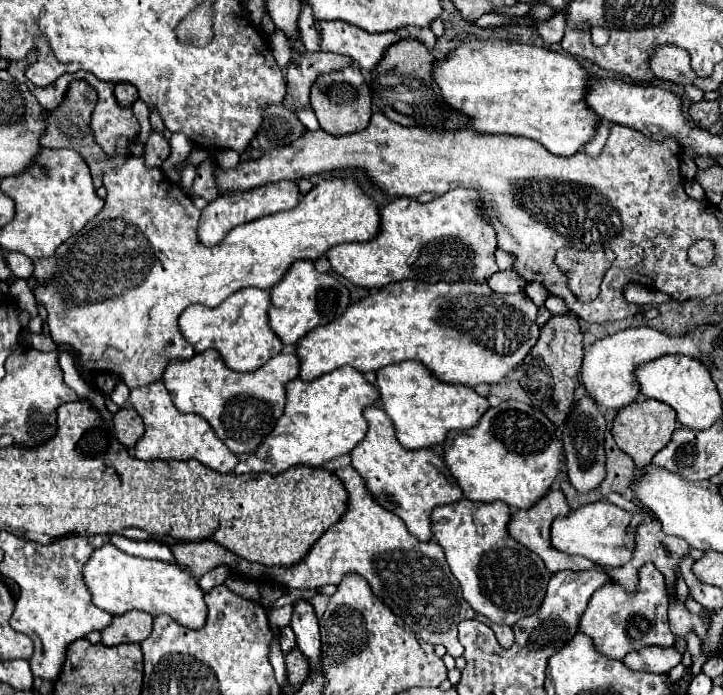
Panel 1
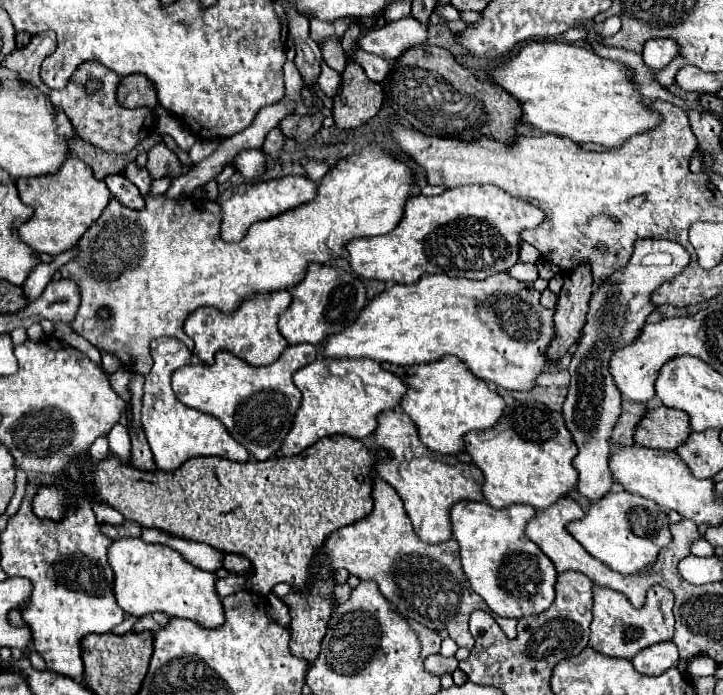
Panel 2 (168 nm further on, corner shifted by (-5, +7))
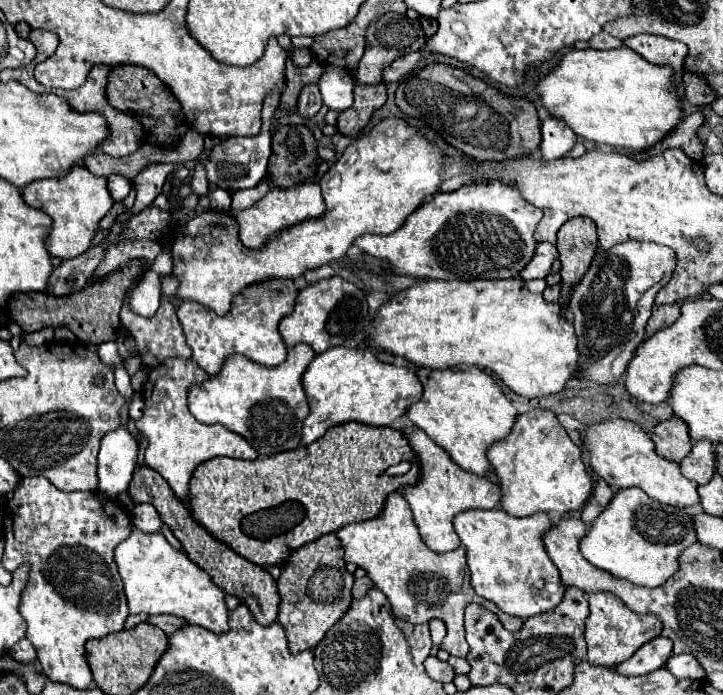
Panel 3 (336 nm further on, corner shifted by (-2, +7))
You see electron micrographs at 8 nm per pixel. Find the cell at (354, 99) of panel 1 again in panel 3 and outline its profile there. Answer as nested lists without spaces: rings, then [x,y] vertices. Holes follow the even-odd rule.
[[[355,80],[355,102],[351,108],[343,110],[337,118],[337,130],[349,138],[355,138],[369,122],[373,110],[381,108],[387,100],[387,94],[385,94],[385,84],[375,84],[375,86],[369,86],[369,84],[359,84]]]

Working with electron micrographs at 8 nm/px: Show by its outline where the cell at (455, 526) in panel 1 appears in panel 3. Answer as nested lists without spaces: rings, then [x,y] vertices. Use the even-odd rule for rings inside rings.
[[[501,508],[465,510],[465,512],[455,516],[453,526],[455,526],[455,532],[459,534],[461,546],[467,550],[467,564],[471,570],[473,590],[479,596],[483,596],[485,600],[491,600],[493,604],[497,604],[497,608],[501,612],[511,614],[511,616],[519,616],[519,618],[529,618],[529,616],[547,612],[561,602],[565,586],[559,578],[557,566],[547,556],[543,540],[541,540],[543,532],[551,526],[551,520],[547,514],[537,512],[537,514],[531,514],[527,518],[513,518],[513,516],[507,516],[507,512],[503,512]]]

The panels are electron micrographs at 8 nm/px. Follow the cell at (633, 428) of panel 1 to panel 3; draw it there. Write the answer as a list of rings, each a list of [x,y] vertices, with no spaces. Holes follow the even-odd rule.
[[[677,416],[657,424],[651,440],[655,442],[657,452],[673,462],[681,462],[691,452],[691,438],[687,434],[687,424]]]

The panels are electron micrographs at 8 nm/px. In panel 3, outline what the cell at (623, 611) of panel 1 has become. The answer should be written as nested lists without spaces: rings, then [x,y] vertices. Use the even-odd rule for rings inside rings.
[[[593,592],[589,594],[589,616],[585,628],[587,642],[587,660],[591,664],[615,668],[617,664],[631,658],[643,644],[659,636],[663,630],[663,622],[655,614],[635,614],[629,610],[619,598],[609,592]]]

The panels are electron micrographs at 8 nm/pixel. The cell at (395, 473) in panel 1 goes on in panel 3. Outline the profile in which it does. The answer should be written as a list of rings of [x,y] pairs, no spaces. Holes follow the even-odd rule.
[[[401,428],[401,432],[417,456],[421,476],[419,476],[417,484],[403,486],[399,492],[403,494],[403,498],[409,502],[411,510],[413,510],[415,524],[419,528],[423,542],[435,552],[455,550],[461,544],[457,538],[457,532],[453,530],[455,514],[459,514],[463,510],[471,510],[471,508],[483,508],[483,510],[497,508],[499,498],[501,498],[499,486],[495,482],[487,480],[485,476],[477,476],[473,472],[459,468],[449,458],[449,454],[443,448],[439,448],[421,428]]]

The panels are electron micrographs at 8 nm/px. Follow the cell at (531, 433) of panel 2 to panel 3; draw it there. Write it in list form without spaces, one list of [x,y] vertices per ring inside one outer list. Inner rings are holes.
[[[545,408],[519,414],[509,436],[487,448],[487,460],[499,480],[501,508],[511,516],[531,516],[535,512],[561,516],[581,508],[593,490],[581,448],[573,444],[557,416]]]

